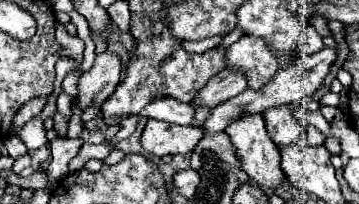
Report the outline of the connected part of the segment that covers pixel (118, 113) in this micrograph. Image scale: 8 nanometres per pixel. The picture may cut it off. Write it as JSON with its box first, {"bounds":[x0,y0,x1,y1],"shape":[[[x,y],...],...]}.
{"bounds":[100,18,224,118],"shape":[[[132,18],[130,32],[136,38],[136,50],[130,56],[128,62],[128,74],[118,84],[116,92],[102,102],[100,112],[102,118],[128,118],[140,114],[140,110],[152,100],[152,96],[174,96],[176,100],[190,102],[194,94],[218,72],[224,70],[222,58],[224,50],[212,48],[204,54],[188,54],[182,50],[180,42],[174,42],[170,38],[170,32],[166,26],[150,26],[150,22],[138,22],[138,18]]]}

